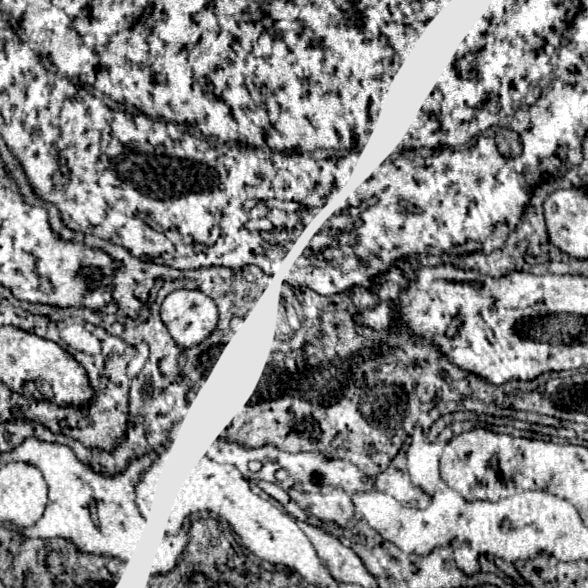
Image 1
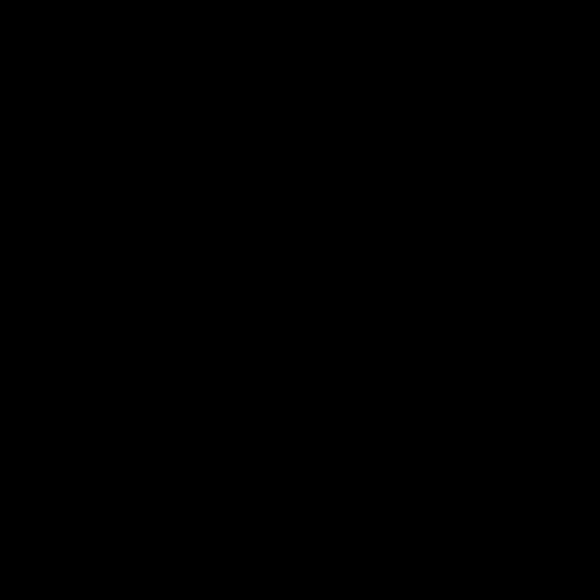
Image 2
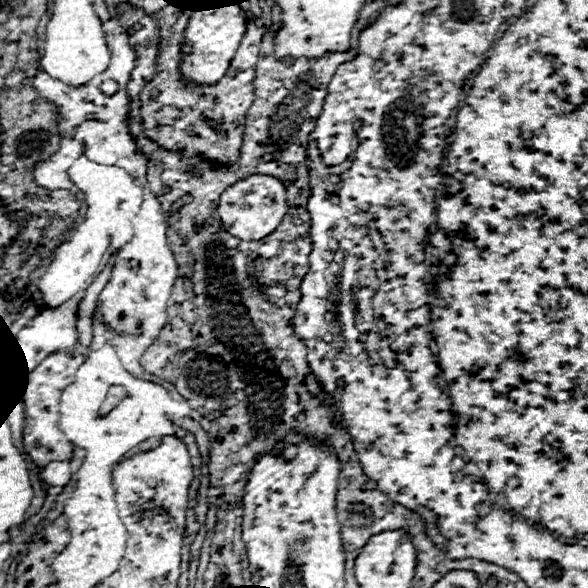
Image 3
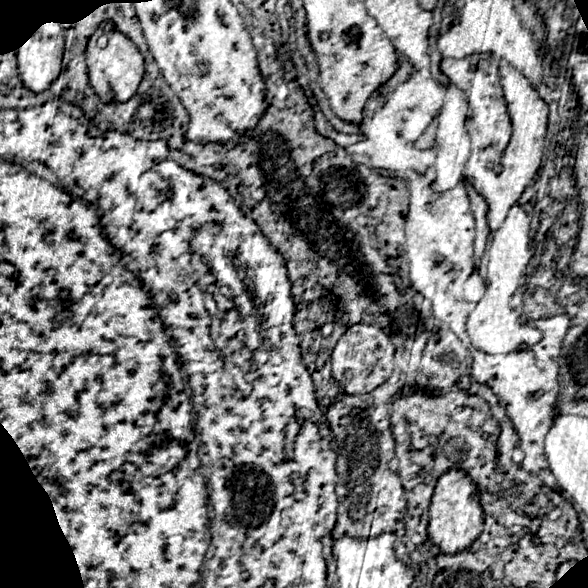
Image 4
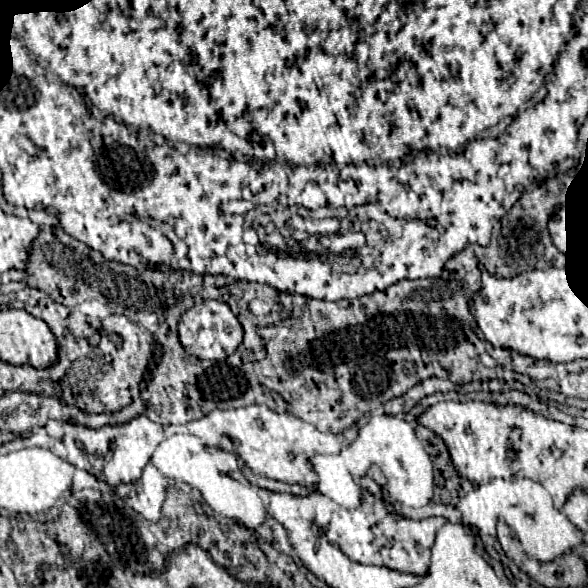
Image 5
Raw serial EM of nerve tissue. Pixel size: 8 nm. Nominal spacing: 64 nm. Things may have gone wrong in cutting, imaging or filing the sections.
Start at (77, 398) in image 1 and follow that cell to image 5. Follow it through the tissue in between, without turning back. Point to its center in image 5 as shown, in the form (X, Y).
(18, 338)

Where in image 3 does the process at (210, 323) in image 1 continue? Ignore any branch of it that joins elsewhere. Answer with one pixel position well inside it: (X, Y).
(250, 209)

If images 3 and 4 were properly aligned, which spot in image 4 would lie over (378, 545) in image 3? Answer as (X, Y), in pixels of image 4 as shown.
(128, 88)

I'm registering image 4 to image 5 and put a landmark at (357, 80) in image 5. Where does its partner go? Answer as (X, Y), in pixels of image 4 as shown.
(73, 327)

